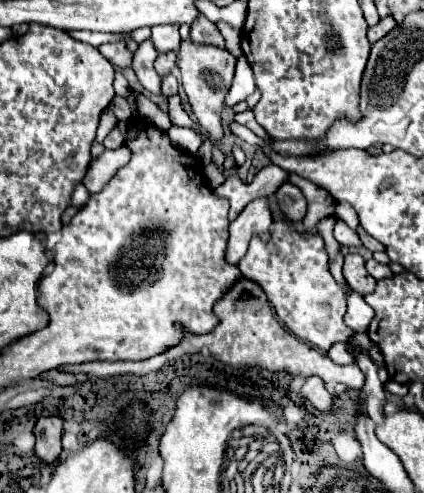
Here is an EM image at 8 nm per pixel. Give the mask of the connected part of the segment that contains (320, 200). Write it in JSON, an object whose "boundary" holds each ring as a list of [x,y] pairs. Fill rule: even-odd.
{"boundary":[[[291,174],[291,182],[301,188],[301,192],[307,196],[307,214],[303,218],[305,230],[313,230],[317,226],[317,220],[335,214],[335,200],[329,192],[319,190],[315,184],[309,184],[309,180]]]}

